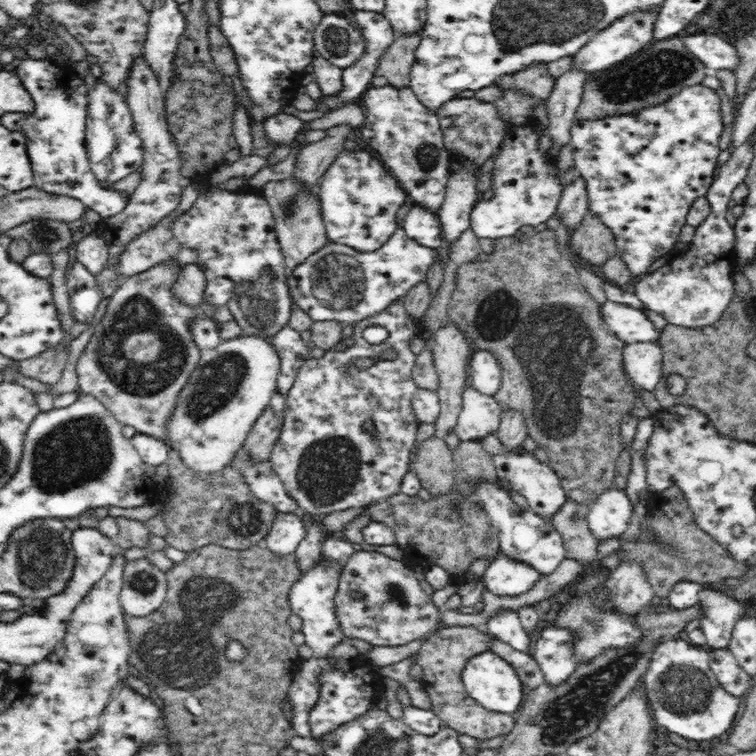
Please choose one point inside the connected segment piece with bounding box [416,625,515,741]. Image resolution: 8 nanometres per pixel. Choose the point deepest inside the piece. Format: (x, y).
(442, 656)

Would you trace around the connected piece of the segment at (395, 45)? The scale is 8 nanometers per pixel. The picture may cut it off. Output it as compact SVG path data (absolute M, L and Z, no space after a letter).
M421 32L405 36L395 34L391 45L381 53L377 61L376 76L384 76L395 88L408 88L411 66L415 61L415 50L421 41Z

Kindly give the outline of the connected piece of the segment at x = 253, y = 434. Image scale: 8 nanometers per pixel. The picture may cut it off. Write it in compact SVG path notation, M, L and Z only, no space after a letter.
M266 408L256 419L252 431L248 434L245 446L255 461L269 462L273 445L279 440L282 421L273 409Z

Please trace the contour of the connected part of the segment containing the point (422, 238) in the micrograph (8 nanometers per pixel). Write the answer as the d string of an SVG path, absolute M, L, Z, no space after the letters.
M418 204L411 207L401 226L405 230L406 237L418 245L433 249L444 245L439 216L425 207Z

